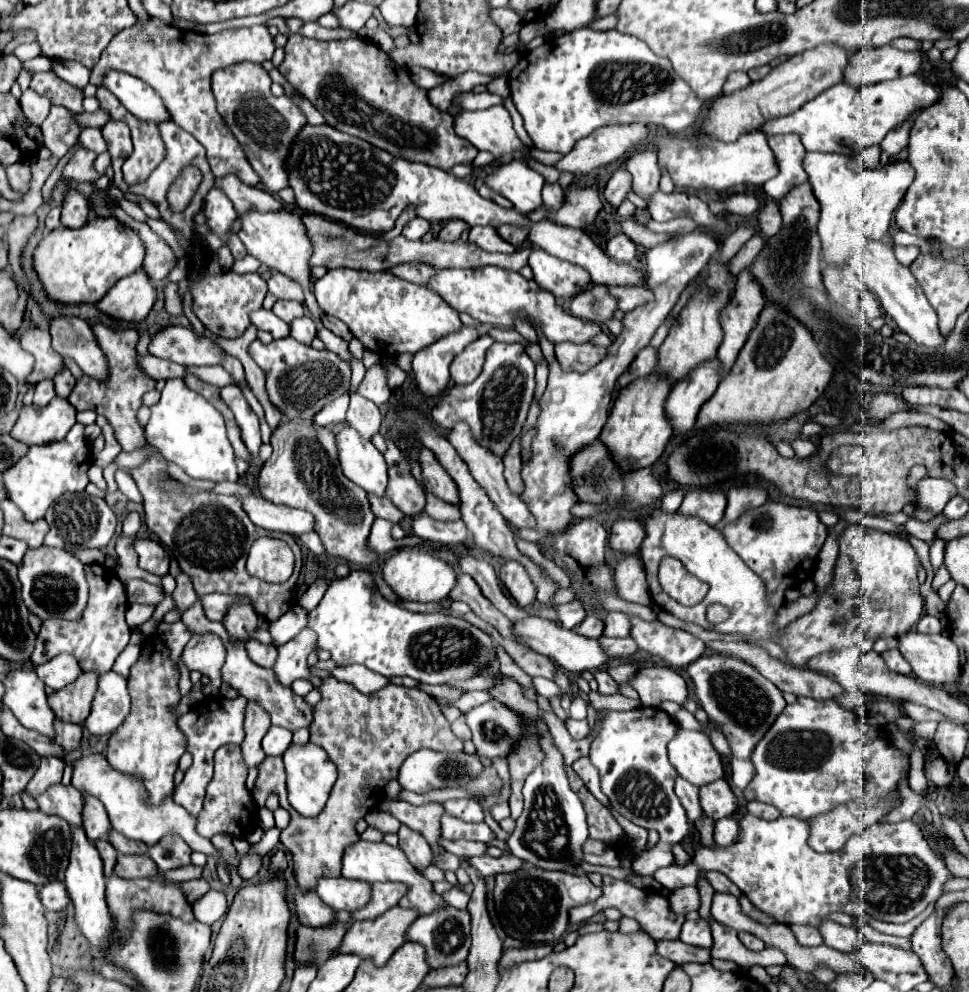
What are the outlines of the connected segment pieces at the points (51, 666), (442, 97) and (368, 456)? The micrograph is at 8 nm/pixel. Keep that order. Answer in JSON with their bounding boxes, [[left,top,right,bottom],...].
[[32,655,80,691],[428,79,460,111],[336,425,388,495]]

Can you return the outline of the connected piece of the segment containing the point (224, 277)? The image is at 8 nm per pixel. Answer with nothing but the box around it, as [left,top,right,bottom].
[192,273,268,337]

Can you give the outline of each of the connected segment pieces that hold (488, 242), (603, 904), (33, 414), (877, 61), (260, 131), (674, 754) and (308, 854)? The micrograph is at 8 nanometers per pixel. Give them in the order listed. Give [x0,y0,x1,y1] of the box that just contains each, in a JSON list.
[[470,227,516,253],[570,877,684,941],[10,397,76,445],[844,45,924,87],[212,63,306,193],[668,729,724,787],[280,677,462,889]]

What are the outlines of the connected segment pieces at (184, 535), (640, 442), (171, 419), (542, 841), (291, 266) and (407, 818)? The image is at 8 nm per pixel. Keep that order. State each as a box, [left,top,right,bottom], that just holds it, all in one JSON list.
[[132,455,302,621],[602,375,672,467],[144,379,240,481],[508,725,588,873],[238,209,322,320],[378,799,444,851]]

